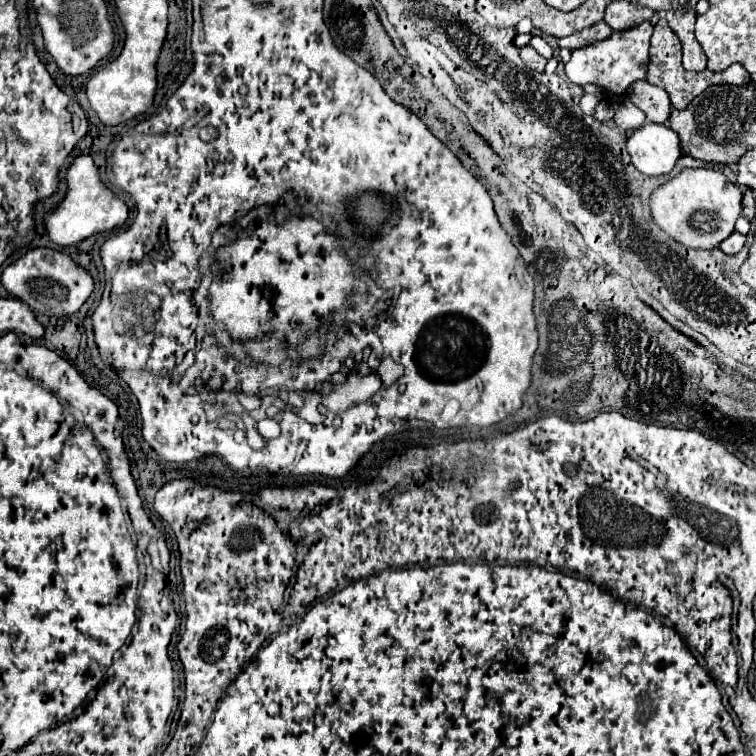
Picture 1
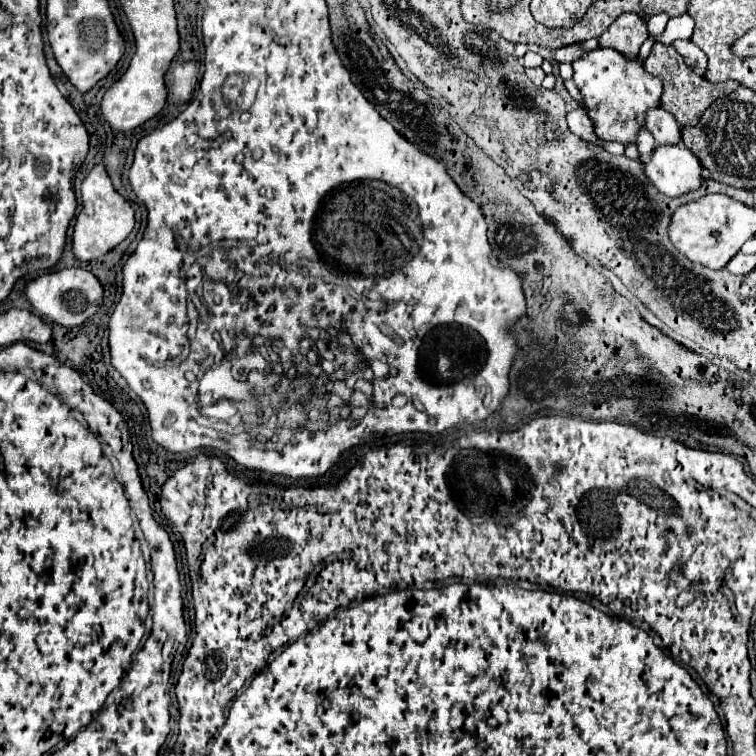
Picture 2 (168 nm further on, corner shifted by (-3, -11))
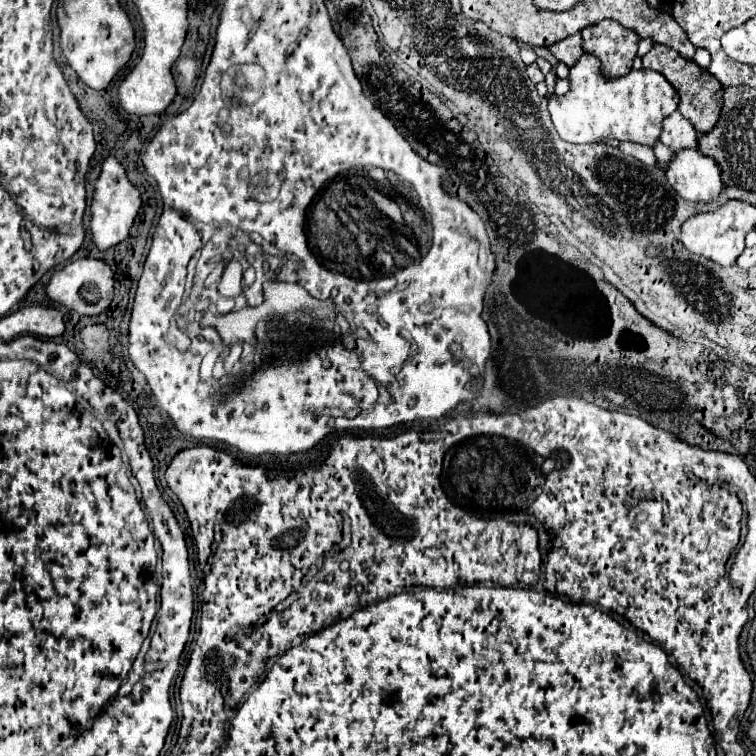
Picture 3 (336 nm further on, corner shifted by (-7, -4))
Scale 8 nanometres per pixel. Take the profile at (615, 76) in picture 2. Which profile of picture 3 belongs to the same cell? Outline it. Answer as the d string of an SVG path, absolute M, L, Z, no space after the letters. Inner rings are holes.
M583 54L575 66L571 66L571 90L565 96L559 98L549 98L549 112L551 120L559 132L559 136L567 142L573 144L585 144L585 142L599 142L605 138L615 138L615 140L629 140L629 142L639 142L653 146L653 142L661 134L661 120L669 116L671 112L677 110L679 96L675 88L667 82L667 78L655 70L631 70L625 76L619 78L605 78L599 58L591 54Z

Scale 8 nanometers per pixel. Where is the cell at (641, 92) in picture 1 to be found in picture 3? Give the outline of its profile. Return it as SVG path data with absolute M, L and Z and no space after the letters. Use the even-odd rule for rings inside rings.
M677 110L663 120L663 132L659 138L665 146L671 150L681 150L681 148L697 148L697 134L691 122L679 114Z

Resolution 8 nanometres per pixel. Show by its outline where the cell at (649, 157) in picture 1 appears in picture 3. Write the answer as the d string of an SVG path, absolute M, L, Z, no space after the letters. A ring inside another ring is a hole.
M693 148L675 152L673 160L665 168L665 176L681 198L693 202L709 202L717 198L723 188L721 170L715 160Z

